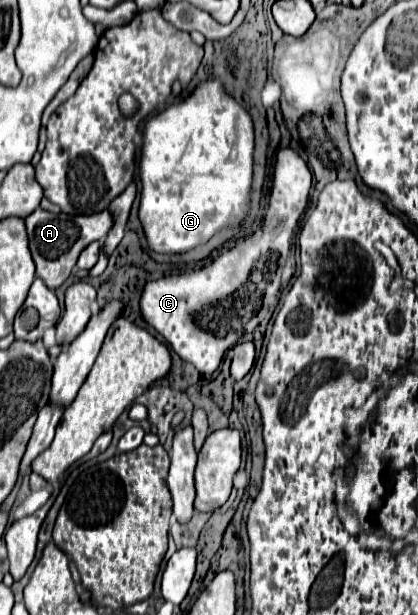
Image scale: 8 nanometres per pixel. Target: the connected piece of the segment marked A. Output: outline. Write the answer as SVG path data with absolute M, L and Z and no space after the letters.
M35 209L31 215L25 217L25 225L27 225L29 249L37 267L37 277L43 279L51 291L55 291L59 285L63 285L69 279L79 253L89 243L107 237L113 219L109 211L83 217L83 215L65 215L65 213L49 213L43 209Z

